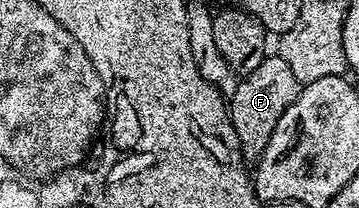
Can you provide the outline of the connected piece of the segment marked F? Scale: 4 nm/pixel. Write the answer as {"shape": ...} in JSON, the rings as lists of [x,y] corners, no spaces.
{"shape":[[[267,55],[255,71],[244,74],[238,80],[235,91],[227,101],[229,118],[235,127],[235,135],[241,144],[242,154],[246,158],[256,159],[267,147],[267,139],[271,131],[275,131],[275,123],[283,119],[283,111],[295,103],[301,94],[302,81],[295,79],[291,67],[279,55]]]}

